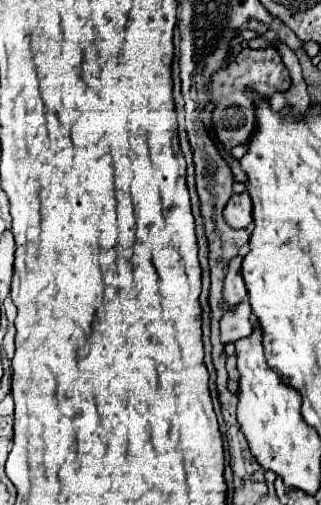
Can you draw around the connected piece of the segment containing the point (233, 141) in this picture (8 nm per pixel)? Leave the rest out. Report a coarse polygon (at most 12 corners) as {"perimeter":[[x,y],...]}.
{"perimeter":[[274,47],[240,51],[206,85],[218,141],[246,143],[254,87],[264,97],[290,87]]}

